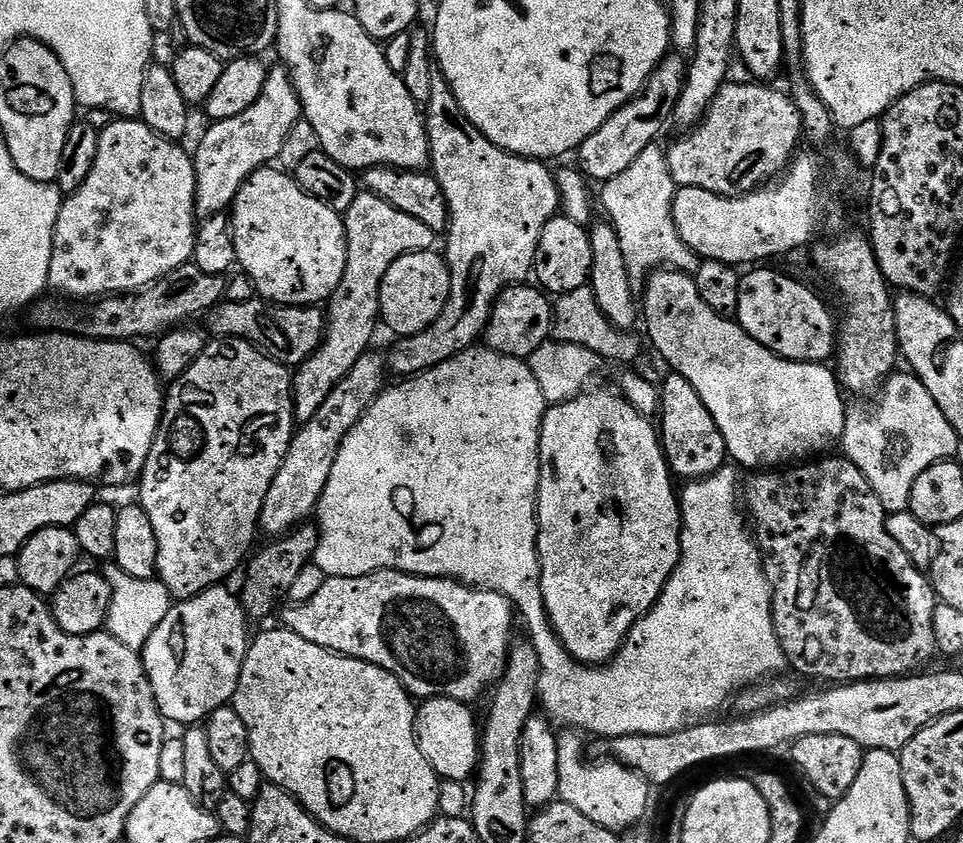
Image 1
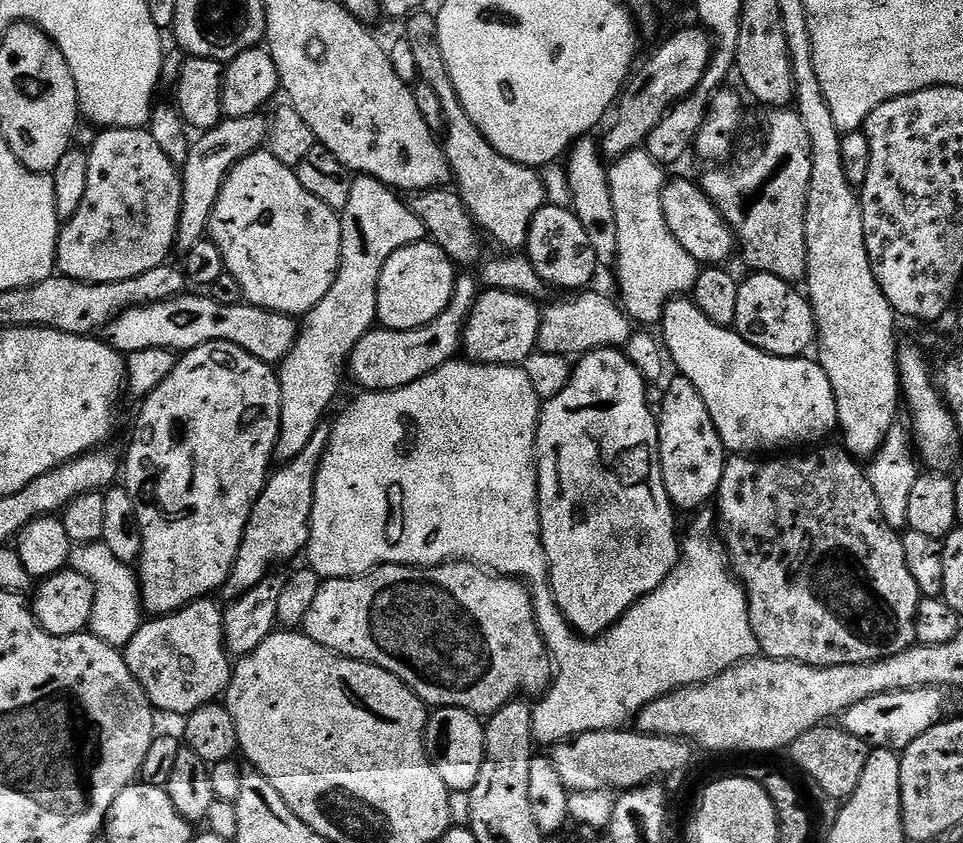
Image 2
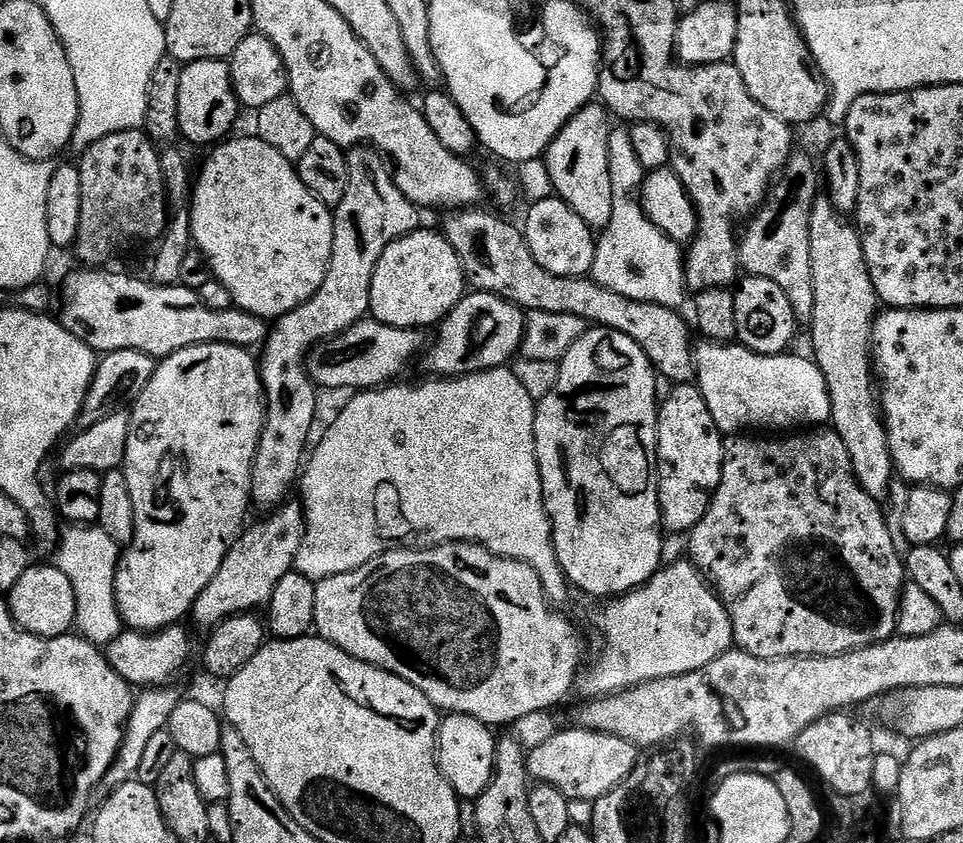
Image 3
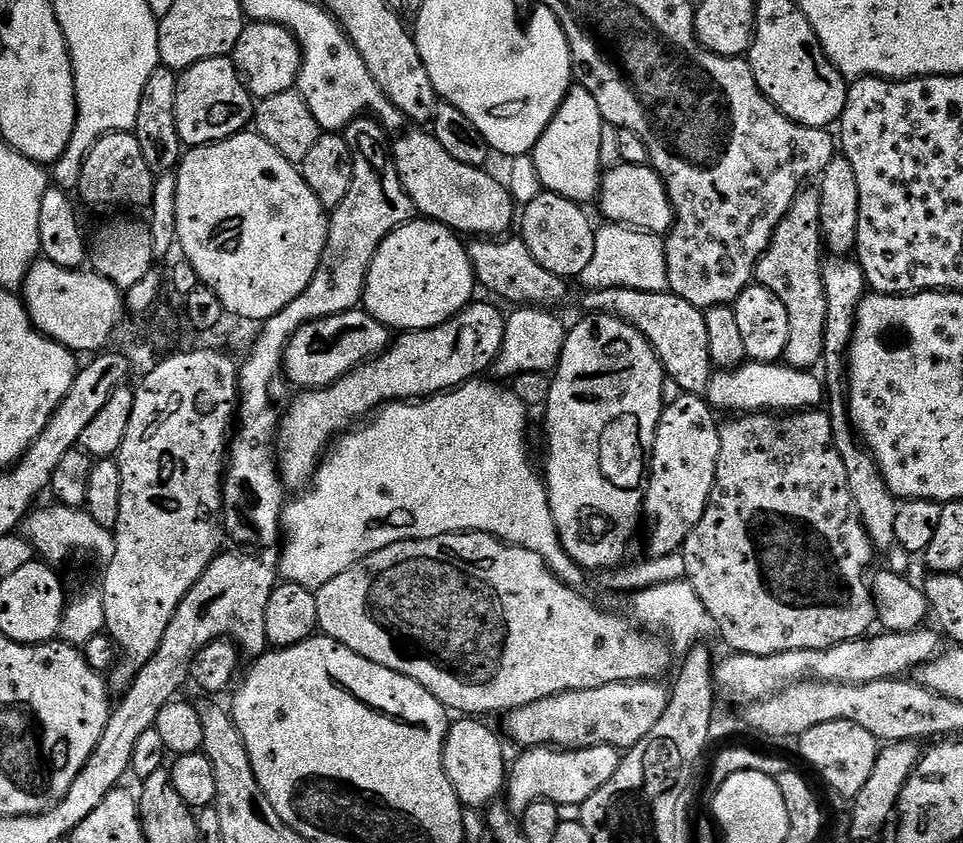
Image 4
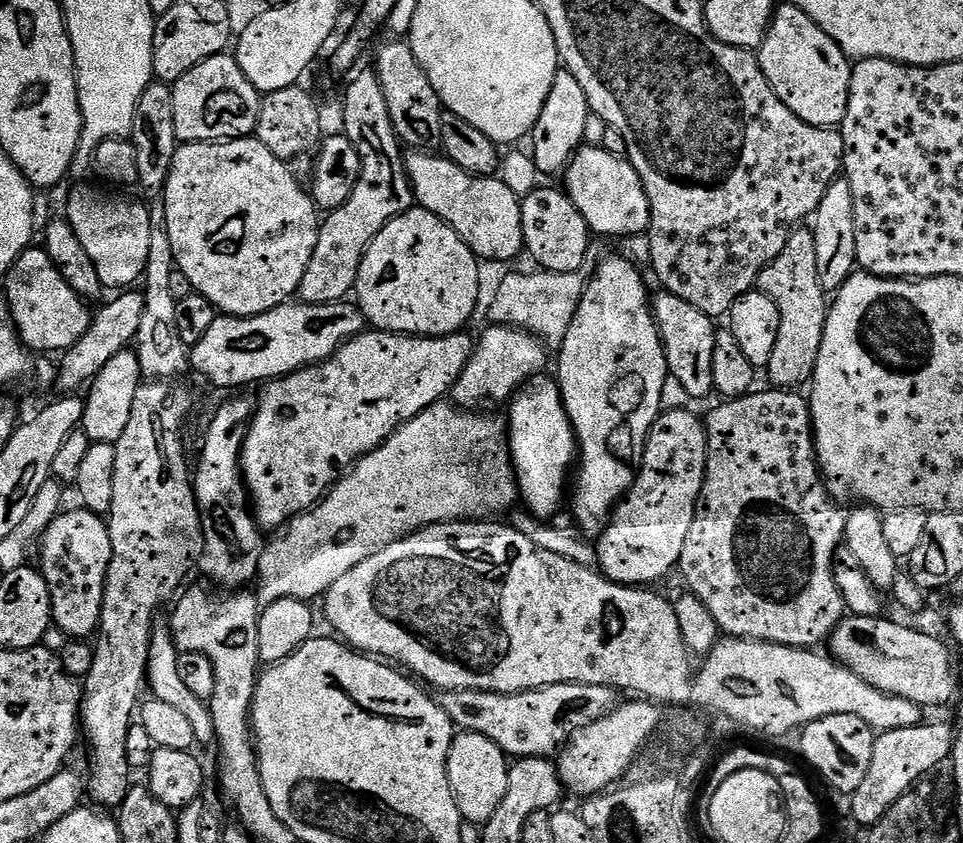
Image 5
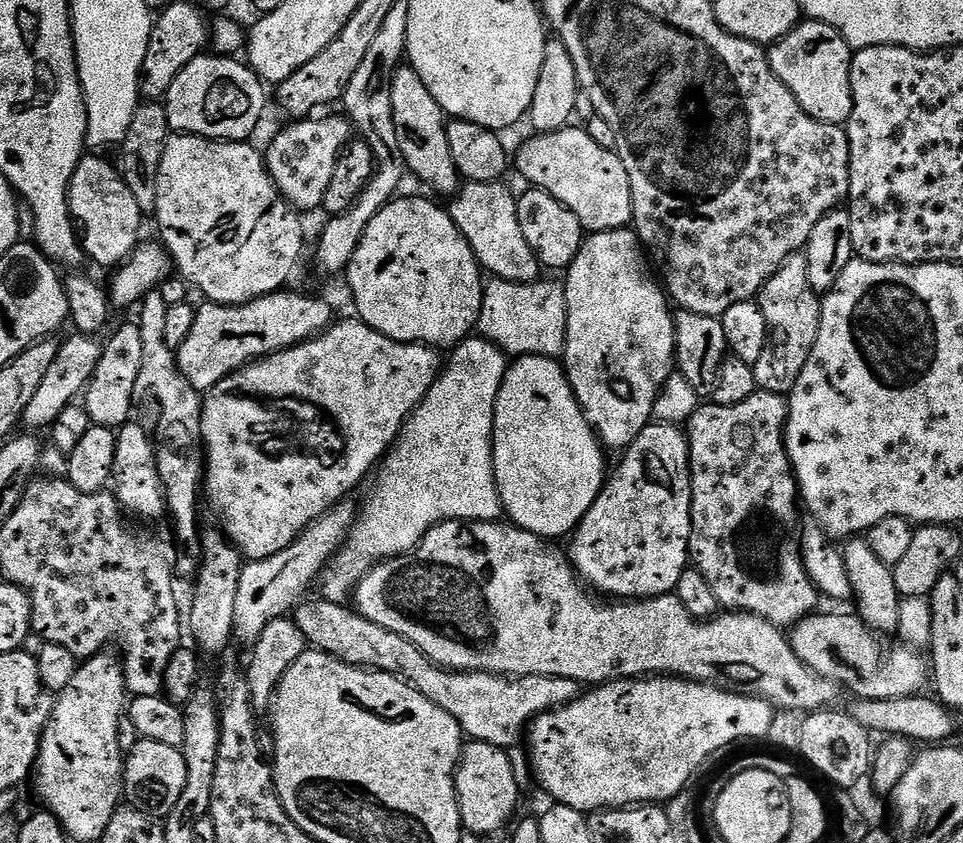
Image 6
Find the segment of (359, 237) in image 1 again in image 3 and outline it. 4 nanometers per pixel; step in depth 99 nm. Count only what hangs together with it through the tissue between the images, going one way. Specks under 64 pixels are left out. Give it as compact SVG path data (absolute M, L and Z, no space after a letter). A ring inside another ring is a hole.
M357 146L347 153L347 158L350 186L346 186L346 198L334 210L334 250L326 278L305 304L271 325L258 356L260 380L264 383L264 424L253 458L250 500L255 507L257 504L267 510L275 510L289 499L288 491L293 491L310 448L308 435L316 424L318 388L306 371L309 352L369 315L370 286L378 258L382 258L390 242L421 227L421 209L398 190L396 177L381 153L371 146Z

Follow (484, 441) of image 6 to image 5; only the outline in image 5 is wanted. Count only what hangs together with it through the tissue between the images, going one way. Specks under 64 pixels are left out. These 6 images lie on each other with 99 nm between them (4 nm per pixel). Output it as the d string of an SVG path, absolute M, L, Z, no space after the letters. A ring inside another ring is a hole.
M492 324L481 334L480 340L475 341L472 357L466 362L458 382L450 393L451 399L456 407L465 410L479 410L488 414L496 407L507 405L511 401L514 393L533 376L541 375L548 364L549 349L540 340L536 339L531 332L525 332L521 328L508 327L506 324Z

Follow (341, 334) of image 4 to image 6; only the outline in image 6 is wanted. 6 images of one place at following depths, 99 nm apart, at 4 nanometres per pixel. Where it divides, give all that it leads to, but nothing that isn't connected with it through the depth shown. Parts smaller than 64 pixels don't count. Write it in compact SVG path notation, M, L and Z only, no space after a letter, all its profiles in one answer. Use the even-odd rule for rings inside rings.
M281 290L272 292L268 296L260 296L248 304L213 304L204 302L196 308L194 326L190 326L190 334L186 334L186 340L176 352L176 361L190 386L194 386L197 392L204 394L213 388L218 382L222 382L232 372L251 364L254 360L261 360L263 356L269 356L280 352L283 348L293 348L303 340L310 340L313 336L320 335L325 328L333 323L332 308L324 300L315 300L312 296L303 296L300 292L288 292Z

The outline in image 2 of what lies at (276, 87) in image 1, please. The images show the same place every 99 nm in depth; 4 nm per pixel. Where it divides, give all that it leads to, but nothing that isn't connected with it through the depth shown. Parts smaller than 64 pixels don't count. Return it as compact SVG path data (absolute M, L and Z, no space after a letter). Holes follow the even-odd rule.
M257 114L246 118L221 119L220 123L201 132L192 140L192 149L182 165L182 214L178 214L178 234L175 251L187 254L194 242L202 242L208 235L212 211L218 202L218 194L230 174L230 170L251 152L261 151L269 139L270 120L267 115Z

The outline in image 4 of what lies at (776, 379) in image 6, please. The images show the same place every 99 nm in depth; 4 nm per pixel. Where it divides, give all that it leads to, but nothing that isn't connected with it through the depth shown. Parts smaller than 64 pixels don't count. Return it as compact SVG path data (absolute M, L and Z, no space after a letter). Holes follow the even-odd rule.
M805 187L794 198L790 210L778 222L770 246L756 261L755 283L770 290L786 306L790 322L790 338L786 342L783 363L789 368L812 370L824 359L824 334L826 332L826 290L822 257L826 249L822 243L820 219L820 190Z

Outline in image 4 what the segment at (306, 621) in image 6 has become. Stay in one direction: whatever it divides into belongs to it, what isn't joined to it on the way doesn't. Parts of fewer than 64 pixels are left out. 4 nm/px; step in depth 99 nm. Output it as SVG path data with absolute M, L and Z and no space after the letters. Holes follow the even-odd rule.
M627 680L530 702L530 706L522 706L503 717L507 739L521 749L551 746L567 750L597 748L603 744L621 750L633 748L650 734L650 730L654 730L654 722L666 714L670 692L662 685L650 680Z

